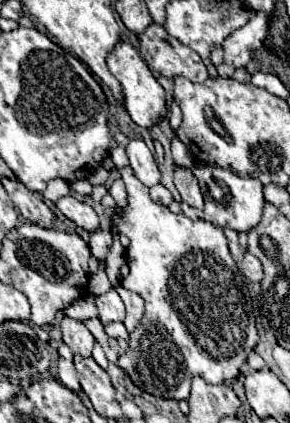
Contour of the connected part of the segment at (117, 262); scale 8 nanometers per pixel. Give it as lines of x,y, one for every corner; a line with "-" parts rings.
111,230
113,232
113,246
107,254
107,260
105,260
105,272
107,272
107,278
113,286
119,286
121,284
121,274
119,274
119,268
125,264
125,248
121,246
119,242
119,232
117,230

